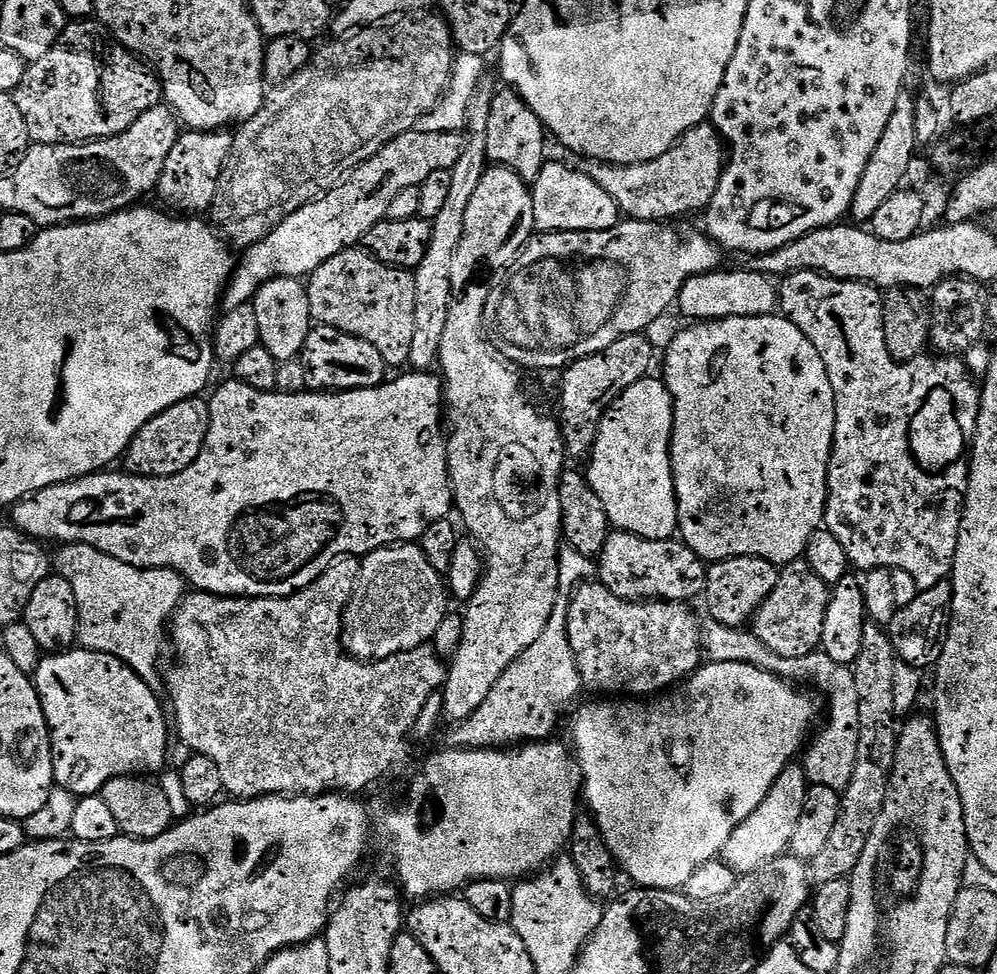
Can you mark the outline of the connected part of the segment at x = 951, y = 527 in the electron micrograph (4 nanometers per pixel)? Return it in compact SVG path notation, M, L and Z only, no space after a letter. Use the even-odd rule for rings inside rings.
M791 272L789 276L783 277L778 284L778 308L783 315L794 322L794 326L798 326L798 330L802 330L802 334L806 334L806 338L810 338L810 342L814 346L814 350L818 350L818 354L822 358L822 362L826 366L826 374L830 378L830 386L834 386L834 398L836 399L836 421L834 422L834 438L832 439L832 453L830 454L830 462L828 463L828 482L826 485L826 499L824 501L824 519L823 527L828 536L833 536L841 543L842 549L848 556L849 565L853 569L862 568L861 570L869 570L875 568L884 568L895 570L897 573L905 572L914 583L916 588L923 590L930 587L938 586L943 580L949 579L952 574L952 559L956 553L956 539L960 533L960 514L964 510L964 494L968 490L968 465L970 463L970 441L976 435L976 419L980 416L980 398L981 389L978 387L977 381L970 375L963 359L957 358L952 354L921 354L915 356L913 360L899 361L892 357L890 350L886 350L886 338L884 337L884 301L882 299L881 289L870 285L862 284L859 280L835 280L833 276L823 276L820 272Z

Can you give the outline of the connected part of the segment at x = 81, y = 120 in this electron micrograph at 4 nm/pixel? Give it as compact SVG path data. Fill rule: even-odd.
M69 23L55 46L25 67L24 77L14 95L18 114L22 114L22 122L26 122L32 144L86 144L90 140L121 136L146 114L146 110L161 107L162 89L155 71L124 45L95 36L84 24L87 23Z

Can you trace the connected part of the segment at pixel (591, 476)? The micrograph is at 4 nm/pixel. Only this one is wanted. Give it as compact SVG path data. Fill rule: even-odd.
M647 378L630 386L612 405L597 426L590 459L587 461L588 484L598 494L598 502L608 515L613 529L640 535L647 540L670 540L677 535L678 506L672 477L672 396L663 379ZM644 520L644 528L638 525Z

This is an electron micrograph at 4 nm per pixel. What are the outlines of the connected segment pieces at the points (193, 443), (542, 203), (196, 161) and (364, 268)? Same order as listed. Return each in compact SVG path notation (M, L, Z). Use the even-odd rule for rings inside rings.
M193 398L183 400L170 410L162 410L130 442L126 453L127 471L137 476L173 476L186 466L190 466L198 458L208 433L208 400Z
M547 161L533 182L532 201L534 202L535 229L540 232L597 232L612 229L620 222L617 204L596 182L591 175L580 173L560 162Z
M228 130L181 131L180 137L174 142L174 150L170 150L170 158L166 158L162 166L160 180L154 189L155 195L160 195L161 202L165 204L163 207L169 213L196 218L211 209L224 173L224 163L232 152L233 139L233 133Z
M349 250L330 258L318 270L312 273L307 281L308 301L313 321L317 325L325 324L343 332L354 334L358 338L366 338L370 346L382 354L385 365L408 364L410 346L414 343L414 290L416 277L411 271L402 268L391 268L374 258L370 258L363 250Z

